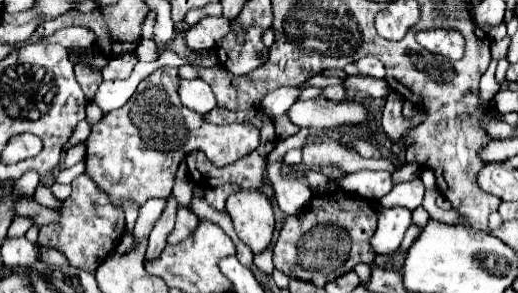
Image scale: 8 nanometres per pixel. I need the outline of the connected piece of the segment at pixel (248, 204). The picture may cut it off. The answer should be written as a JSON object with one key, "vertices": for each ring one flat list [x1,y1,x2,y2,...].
{"vertices":[[239,189,227,197,225,211,233,219,239,239,253,249,263,251,271,245,275,233,275,213,261,191]]}

